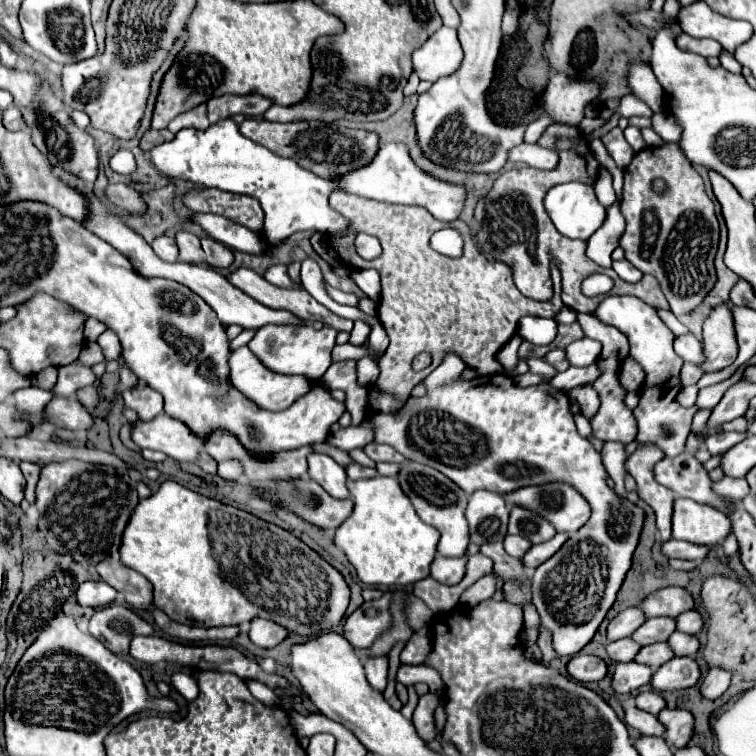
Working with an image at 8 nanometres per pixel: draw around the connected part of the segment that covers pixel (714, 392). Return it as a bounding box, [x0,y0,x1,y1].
[697,371,743,409]

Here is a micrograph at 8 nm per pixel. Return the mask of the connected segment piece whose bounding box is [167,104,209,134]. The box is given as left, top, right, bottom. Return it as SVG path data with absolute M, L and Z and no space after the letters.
M199 104L199 106L195 106L195 108L191 108L189 112L179 114L177 118L173 118L173 120L169 122L167 128L175 134L175 132L179 132L179 130L183 130L183 128L187 128L187 126L191 126L191 128L201 128L201 130L209 126L207 106L205 106L205 104Z

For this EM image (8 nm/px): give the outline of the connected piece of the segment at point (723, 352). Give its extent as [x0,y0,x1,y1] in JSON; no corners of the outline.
[699,304,735,372]

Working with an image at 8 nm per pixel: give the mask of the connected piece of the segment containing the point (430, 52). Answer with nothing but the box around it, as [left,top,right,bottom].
[411,26,463,84]

